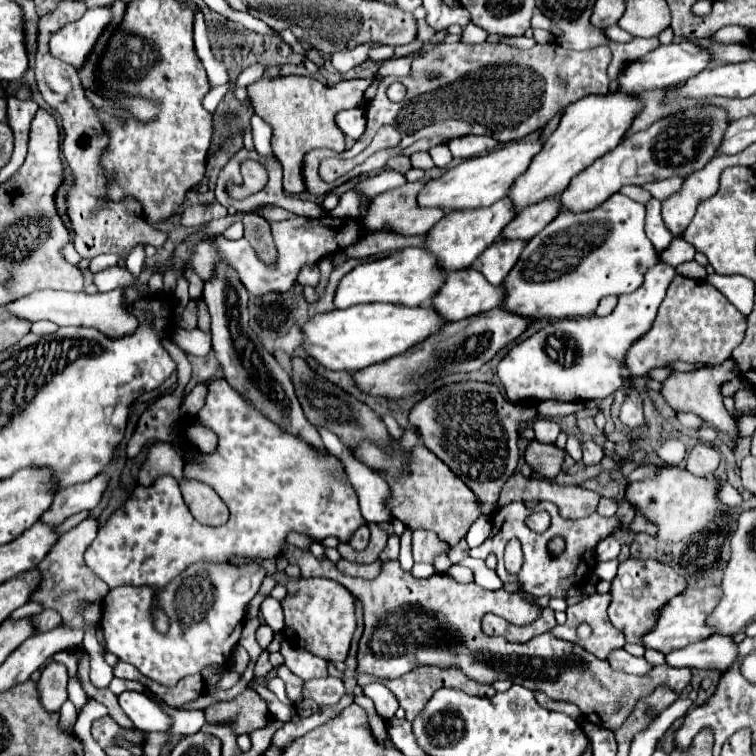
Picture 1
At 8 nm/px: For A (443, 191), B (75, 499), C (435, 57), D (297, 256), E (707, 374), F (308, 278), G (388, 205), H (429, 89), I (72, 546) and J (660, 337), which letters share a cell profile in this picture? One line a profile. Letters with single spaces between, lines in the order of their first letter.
A
B
C H
D
E
F
G
I
J

